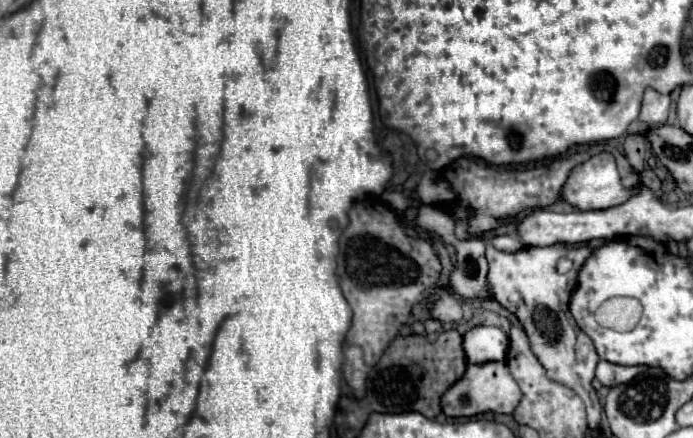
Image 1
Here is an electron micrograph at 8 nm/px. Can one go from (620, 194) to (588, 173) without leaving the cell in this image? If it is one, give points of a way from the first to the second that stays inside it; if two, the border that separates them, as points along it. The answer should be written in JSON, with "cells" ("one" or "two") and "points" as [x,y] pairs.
{"cells":"one","points":[[608,179]]}

